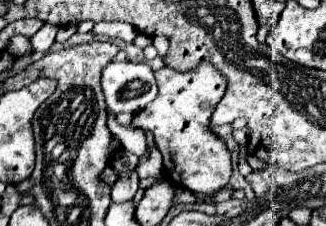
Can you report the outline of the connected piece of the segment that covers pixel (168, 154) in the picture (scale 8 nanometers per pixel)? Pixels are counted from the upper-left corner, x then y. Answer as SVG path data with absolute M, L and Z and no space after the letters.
M201 62L187 72L163 66L155 72L155 80L159 94L133 116L133 126L153 132L155 146L163 154L165 176L175 186L183 186L195 194L213 194L225 188L233 172L231 156L227 144L213 134L209 120L225 94L227 80L215 70L215 66L209 66L209 62Z

